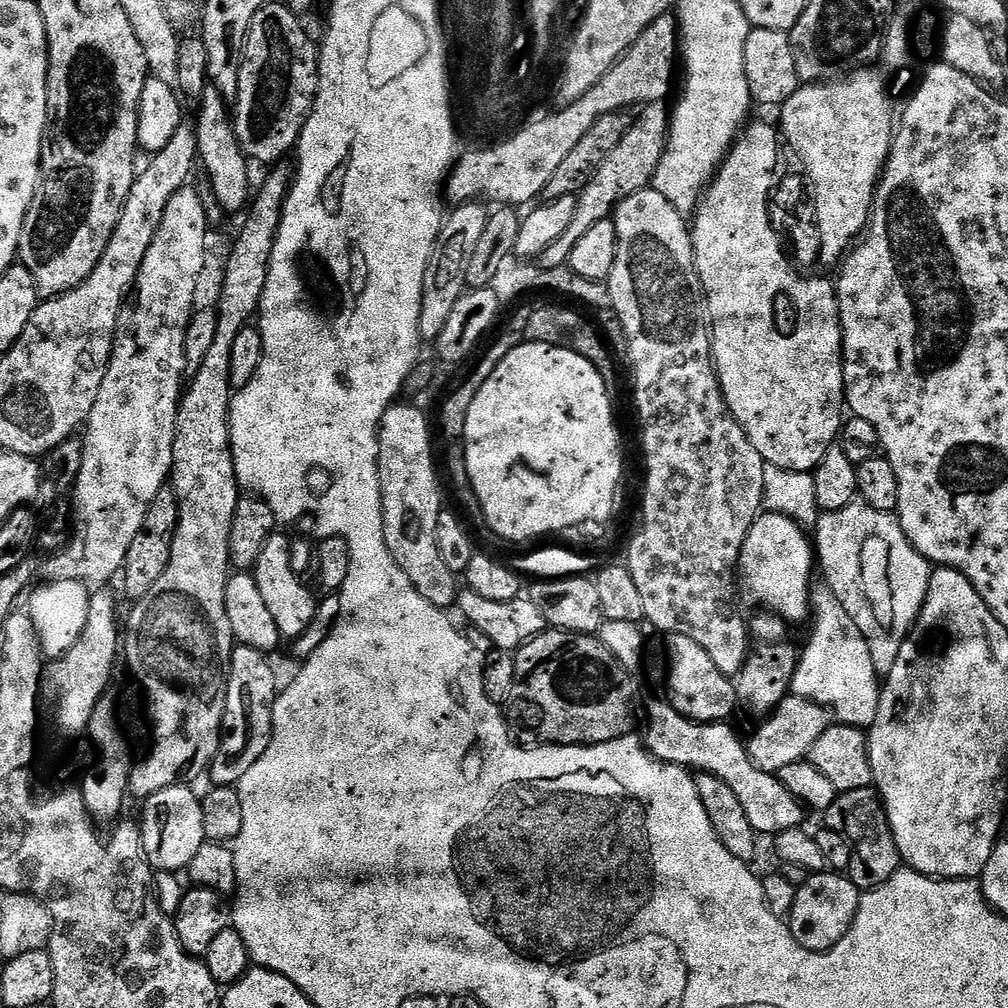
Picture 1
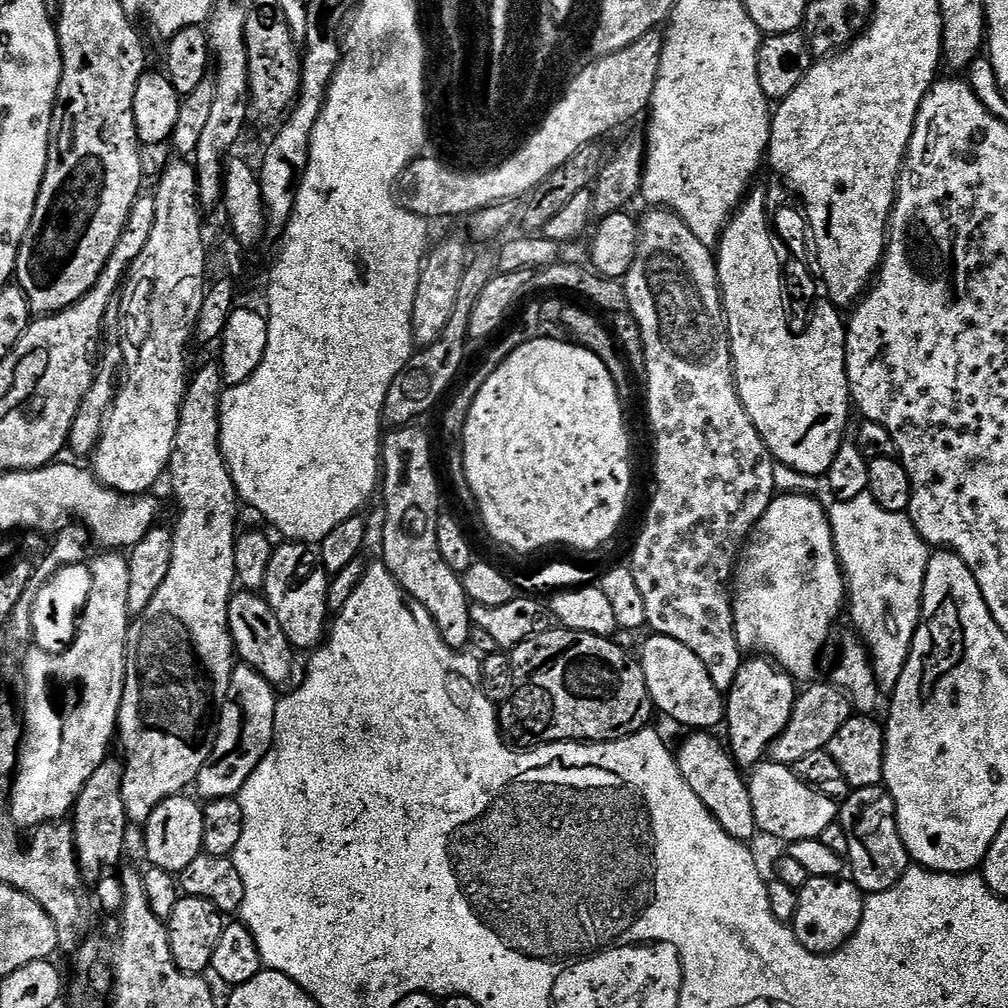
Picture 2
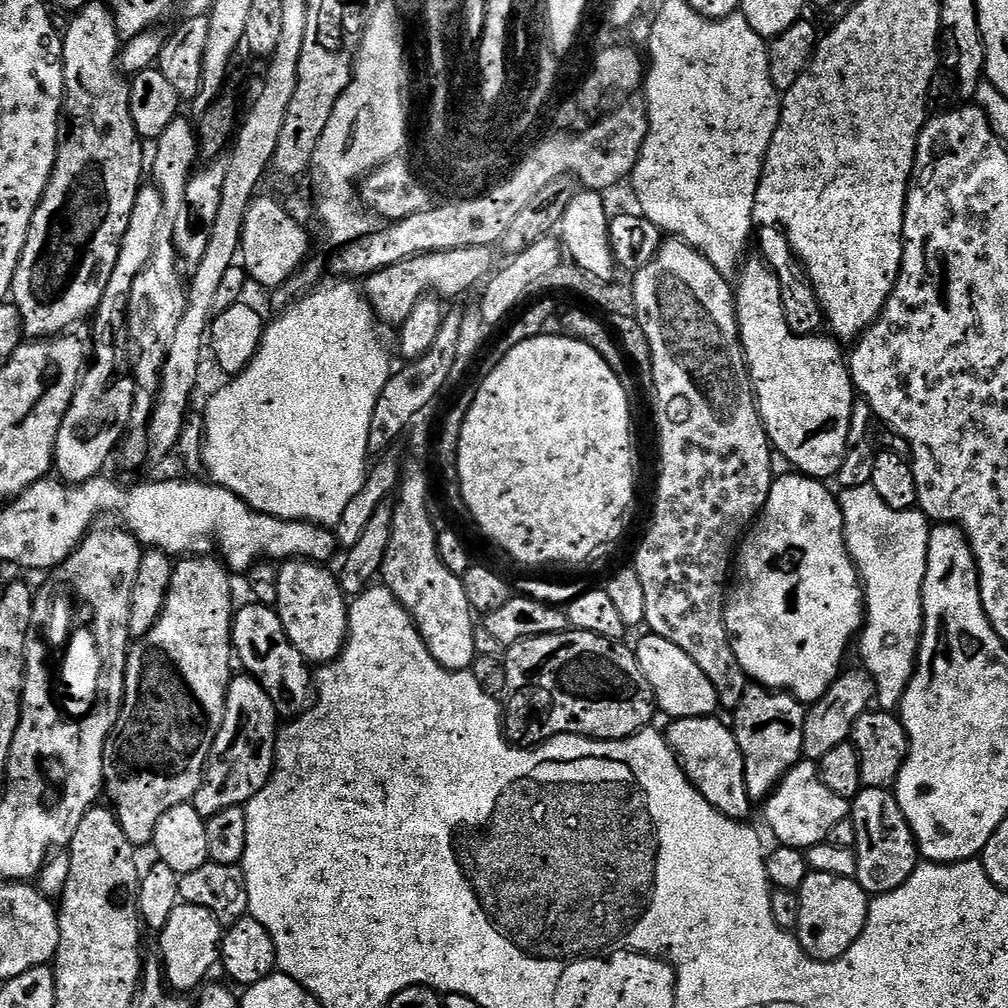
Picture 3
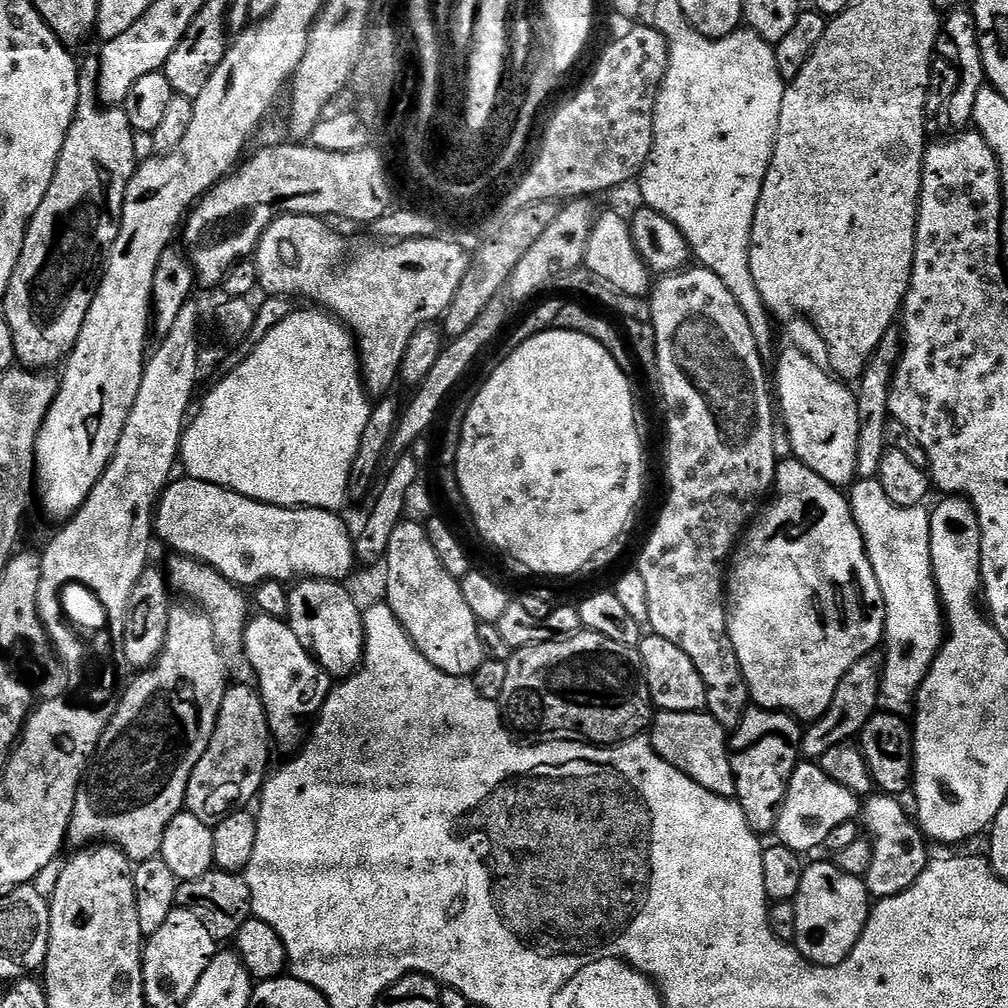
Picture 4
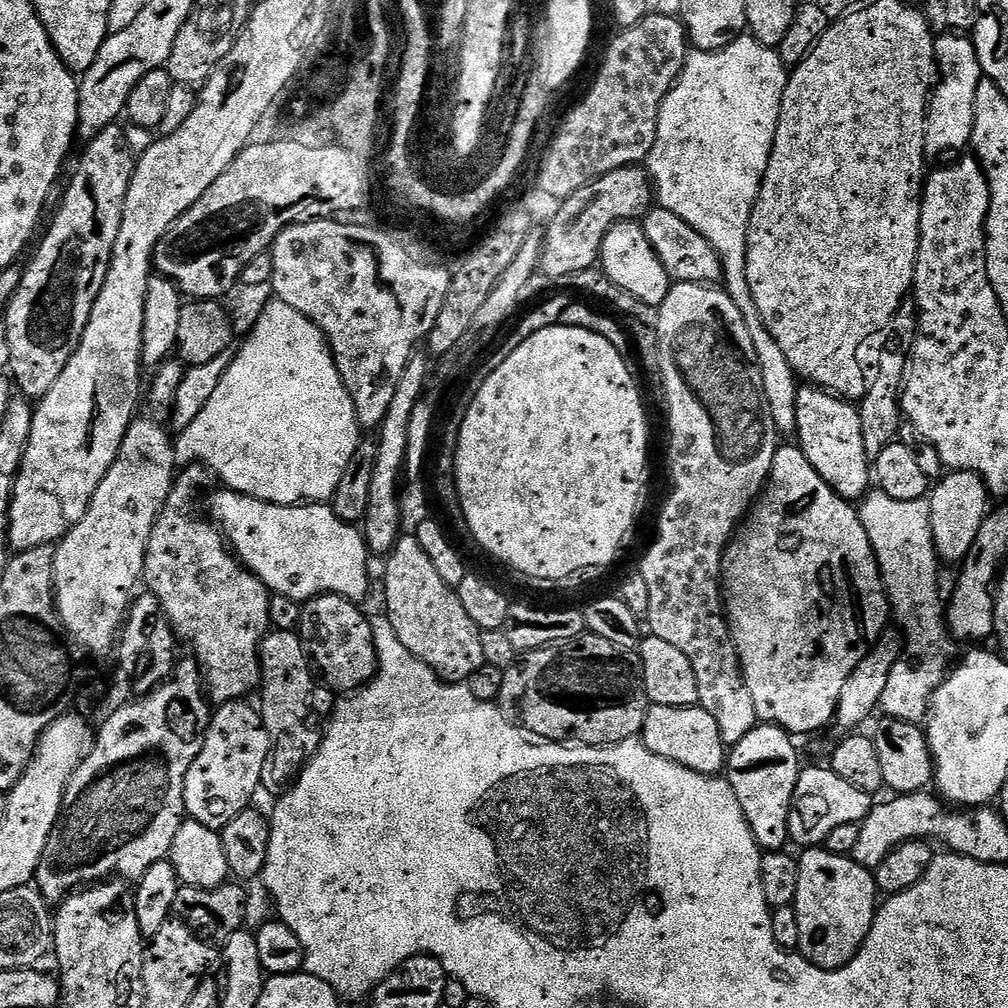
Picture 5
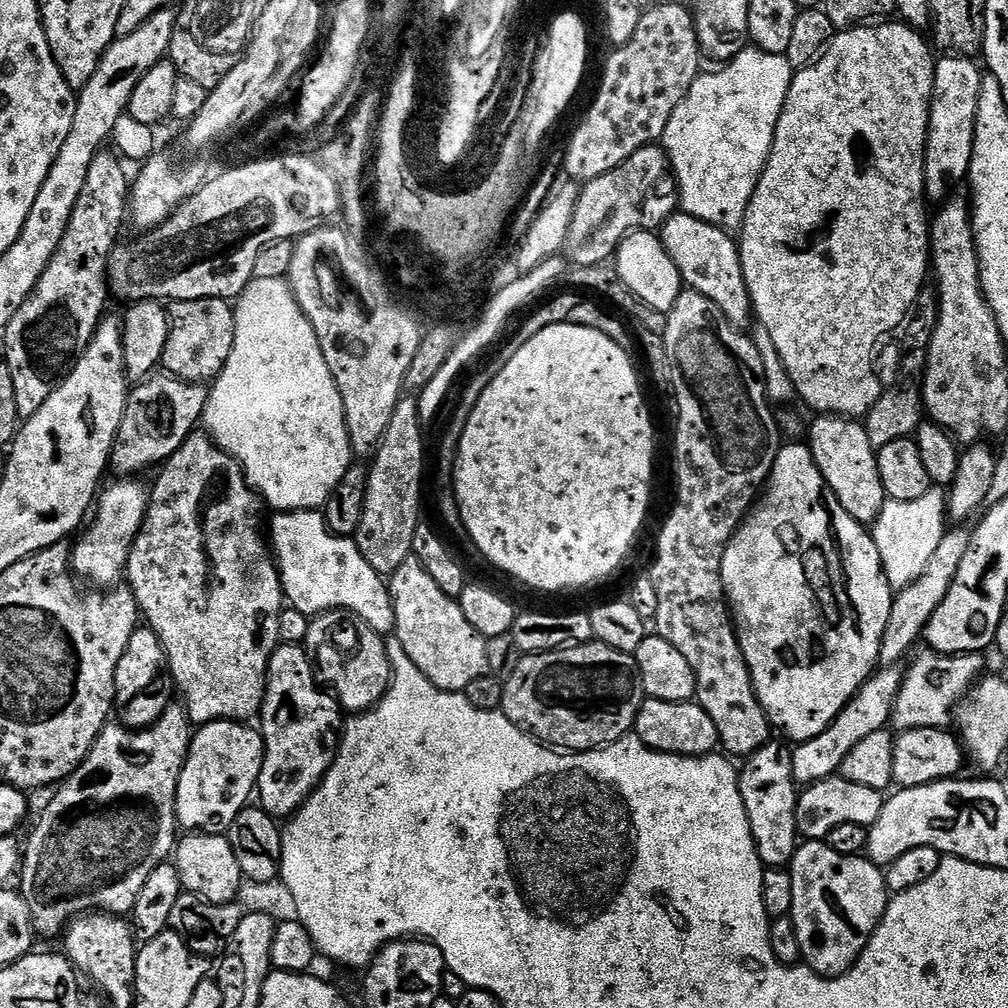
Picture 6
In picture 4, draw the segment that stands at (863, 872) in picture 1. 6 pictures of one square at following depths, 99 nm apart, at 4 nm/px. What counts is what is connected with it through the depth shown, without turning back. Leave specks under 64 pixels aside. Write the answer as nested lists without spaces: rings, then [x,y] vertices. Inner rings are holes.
[[[876,794],[862,808],[862,828],[870,837],[872,846],[870,870],[862,879],[868,887],[869,897],[876,900],[885,900],[894,894],[902,894],[902,890],[909,888],[930,863],[929,841],[920,831],[920,825],[910,815],[909,809],[907,812],[900,802],[895,796]]]

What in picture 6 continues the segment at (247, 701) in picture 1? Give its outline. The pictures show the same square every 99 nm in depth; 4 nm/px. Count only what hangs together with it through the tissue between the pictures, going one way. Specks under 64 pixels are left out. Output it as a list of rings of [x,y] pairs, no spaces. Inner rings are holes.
[[[215,720],[213,724],[201,724],[195,729],[184,769],[178,778],[176,791],[176,822],[185,833],[227,833],[231,823],[243,808],[249,807],[251,798],[260,782],[260,771],[264,761],[264,737],[251,723],[238,720]]]

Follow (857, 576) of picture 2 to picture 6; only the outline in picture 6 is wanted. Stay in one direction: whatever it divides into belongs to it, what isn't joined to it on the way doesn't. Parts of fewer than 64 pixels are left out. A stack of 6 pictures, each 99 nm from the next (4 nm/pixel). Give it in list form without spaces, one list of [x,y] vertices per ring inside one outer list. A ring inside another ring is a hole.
[[[933,486],[929,492],[922,494],[922,498],[914,498],[914,502],[885,499],[882,514],[878,514],[870,531],[874,546],[878,546],[878,554],[882,558],[884,573],[893,589],[910,586],[910,582],[926,570],[938,542],[942,542],[944,537],[947,516],[948,501],[943,487]],[[924,650],[904,672],[900,693],[892,707],[891,727],[897,733],[915,728],[947,729],[948,723],[953,723],[954,709],[968,695],[972,685],[981,679],[985,671],[984,658],[979,652],[961,652],[958,656],[945,656],[942,652]]]

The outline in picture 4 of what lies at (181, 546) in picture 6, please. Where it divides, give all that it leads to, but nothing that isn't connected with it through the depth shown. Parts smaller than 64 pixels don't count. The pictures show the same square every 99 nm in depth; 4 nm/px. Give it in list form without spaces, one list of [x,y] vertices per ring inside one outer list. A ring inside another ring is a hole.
[[[179,554],[171,557],[173,560],[166,567],[166,579],[173,589],[176,588],[184,596],[189,596],[191,603],[200,611],[206,613],[214,626],[214,638],[216,645],[225,657],[240,656],[244,651],[244,635],[250,619],[250,600],[246,597],[245,589],[239,584],[232,584],[218,570],[214,570],[209,564],[203,564],[200,560],[191,560],[189,556]]]

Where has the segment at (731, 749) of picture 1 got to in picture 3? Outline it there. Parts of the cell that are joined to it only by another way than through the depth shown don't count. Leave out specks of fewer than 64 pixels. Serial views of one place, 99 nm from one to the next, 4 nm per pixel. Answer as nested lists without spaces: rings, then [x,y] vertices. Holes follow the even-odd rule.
[[[804,758],[793,766],[777,784],[775,792],[763,801],[764,820],[785,848],[807,850],[815,844],[825,843],[831,828],[849,819],[849,801],[838,798],[826,782],[822,782],[820,769],[813,761]]]

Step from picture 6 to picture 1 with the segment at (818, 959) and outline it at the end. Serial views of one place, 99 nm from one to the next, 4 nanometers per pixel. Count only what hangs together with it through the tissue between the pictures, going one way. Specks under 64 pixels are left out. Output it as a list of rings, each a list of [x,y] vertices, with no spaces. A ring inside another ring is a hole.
[[[831,870],[809,875],[805,884],[796,889],[794,910],[786,923],[803,948],[811,952],[828,952],[846,938],[858,914],[861,895],[861,889],[856,888],[847,875]]]

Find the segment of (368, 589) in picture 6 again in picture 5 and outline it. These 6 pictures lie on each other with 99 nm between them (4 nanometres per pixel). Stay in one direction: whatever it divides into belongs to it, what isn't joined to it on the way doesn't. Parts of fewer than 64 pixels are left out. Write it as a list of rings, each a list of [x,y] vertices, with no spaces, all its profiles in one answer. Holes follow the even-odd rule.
[[[219,491],[212,496],[211,523],[223,532],[233,556],[264,583],[269,593],[301,602],[315,596],[345,596],[357,602],[367,598],[370,553],[363,531],[355,524],[342,522],[327,503],[271,504],[241,492]]]

